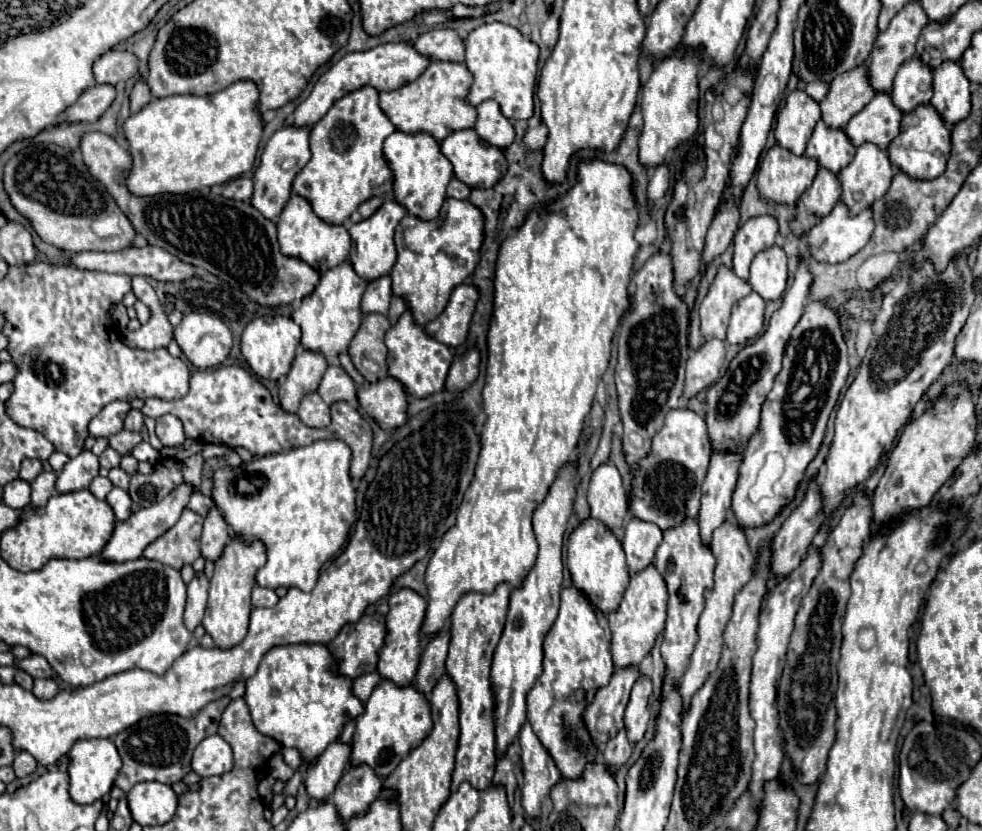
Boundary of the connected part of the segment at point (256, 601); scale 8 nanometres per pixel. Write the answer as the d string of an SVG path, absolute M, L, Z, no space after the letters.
M255 586L253 588L253 608L271 608L277 604L277 594L271 588L263 588L263 586Z

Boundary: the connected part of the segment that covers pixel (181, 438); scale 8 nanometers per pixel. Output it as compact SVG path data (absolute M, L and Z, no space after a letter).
M167 414L157 418L157 428L155 428L157 438L161 440L163 446L181 446L185 442L185 432L183 424L177 416Z

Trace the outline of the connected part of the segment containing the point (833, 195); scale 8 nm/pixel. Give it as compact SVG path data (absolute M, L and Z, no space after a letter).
M819 168L813 184L803 192L801 200L797 202L795 218L791 220L791 230L795 236L803 236L809 232L813 224L819 222L821 216L827 216L831 208L841 198L841 184L835 172L827 168Z

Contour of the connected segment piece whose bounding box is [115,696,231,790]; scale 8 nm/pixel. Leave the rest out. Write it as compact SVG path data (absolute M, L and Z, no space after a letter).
M223 696L223 698L207 704L193 718L183 718L177 714L159 714L159 716L143 718L137 724L133 724L129 730L119 732L115 736L115 746L123 760L123 768L119 770L119 774L115 778L115 786L121 790L129 790L133 784L145 782L145 780L163 782L169 786L183 780L183 776L187 772L191 772L191 756L193 756L195 746L203 738L217 732L221 714L229 702L231 702L231 698Z

